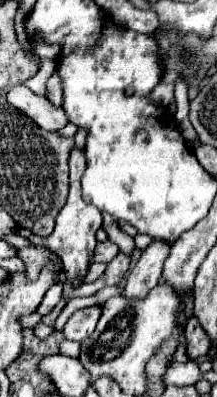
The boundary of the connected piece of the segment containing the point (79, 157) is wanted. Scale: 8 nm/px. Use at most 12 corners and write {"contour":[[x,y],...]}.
{"contour":[[74,146],[70,196],[44,240],[28,239],[60,256],[66,280],[88,274],[102,214],[86,202],[80,178],[84,148]]}

